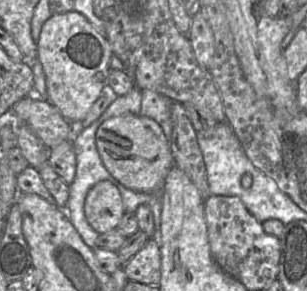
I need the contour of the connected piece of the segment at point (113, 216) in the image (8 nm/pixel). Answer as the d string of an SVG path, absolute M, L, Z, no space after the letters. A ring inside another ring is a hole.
M108 180L97 182L86 195L84 213L87 222L97 233L116 229L125 214L118 188Z

